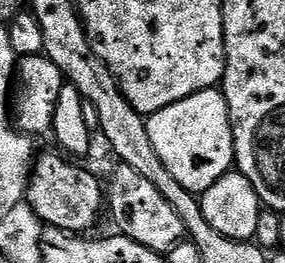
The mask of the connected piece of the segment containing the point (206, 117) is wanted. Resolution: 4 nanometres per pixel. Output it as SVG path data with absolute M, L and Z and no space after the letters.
M219 87L207 88L182 102L174 102L153 116L147 117L150 143L162 158L162 166L170 170L181 186L194 194L202 194L218 182L227 172L233 171L236 151L232 137L232 123L226 98Z

